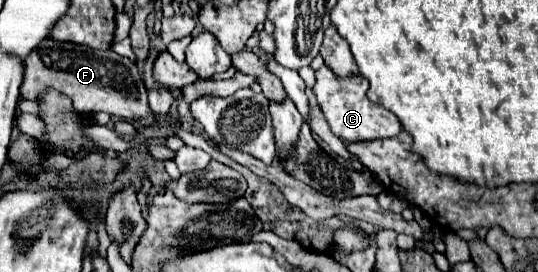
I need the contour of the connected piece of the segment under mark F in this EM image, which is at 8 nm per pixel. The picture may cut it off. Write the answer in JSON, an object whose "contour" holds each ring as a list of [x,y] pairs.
{"contour":[[[44,39],[44,43],[40,43],[40,47],[36,47],[36,51],[32,51],[26,59],[26,77],[20,93],[24,99],[38,101],[40,95],[50,89],[70,97],[78,113],[86,115],[92,111],[104,111],[112,117],[136,119],[142,125],[154,125],[154,115],[148,107],[148,93],[136,63],[112,49],[92,49],[88,45]]]}

